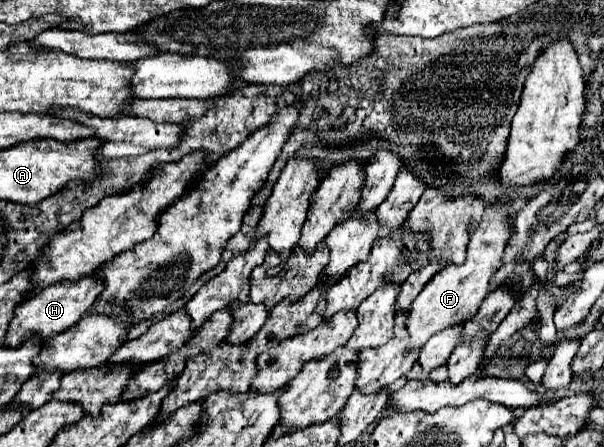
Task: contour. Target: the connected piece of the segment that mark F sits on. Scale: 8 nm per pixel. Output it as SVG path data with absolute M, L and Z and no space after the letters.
M495 203L485 207L483 219L475 231L471 231L471 241L467 245L467 259L463 265L447 265L443 271L439 271L417 295L409 309L407 317L407 333L411 337L409 349L419 349L423 347L429 337L435 333L469 321L477 309L479 303L487 297L489 293L489 279L493 273L503 265L501 257L507 247L507 241L513 235L513 227L507 219L507 205L505 203Z

